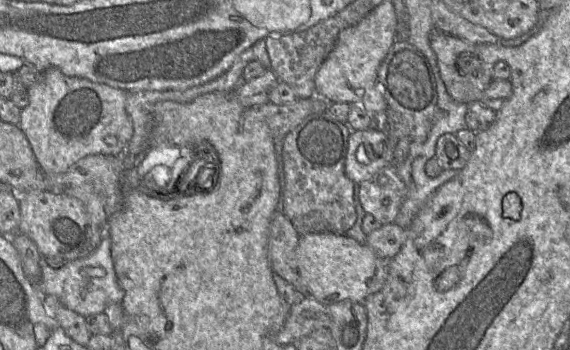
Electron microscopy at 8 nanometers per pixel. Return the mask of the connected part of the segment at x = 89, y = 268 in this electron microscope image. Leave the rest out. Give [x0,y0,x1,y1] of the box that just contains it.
[36,235,124,318]

